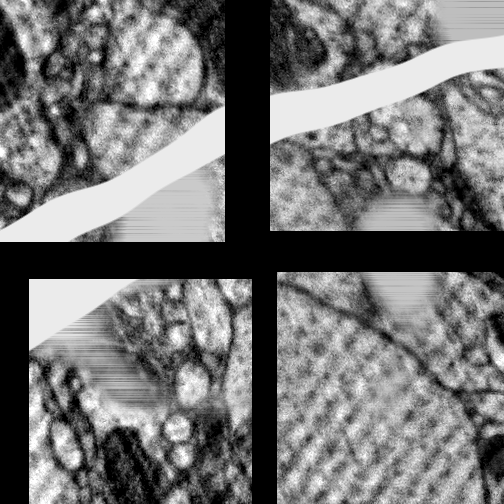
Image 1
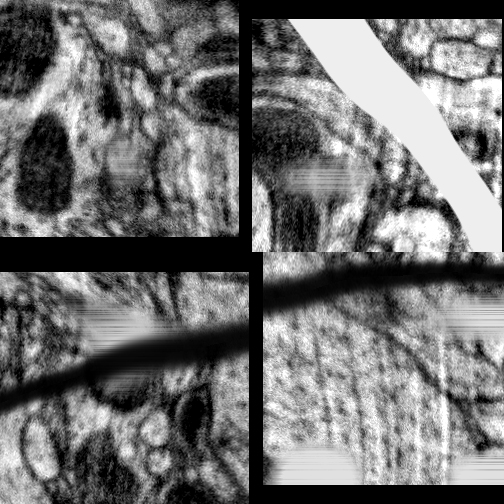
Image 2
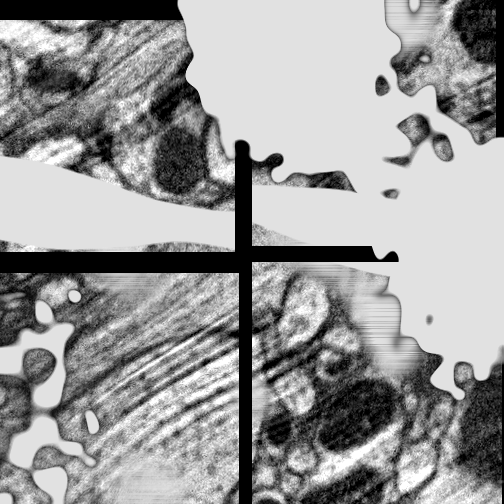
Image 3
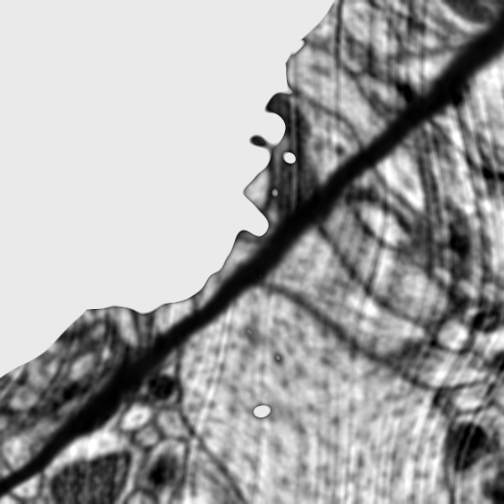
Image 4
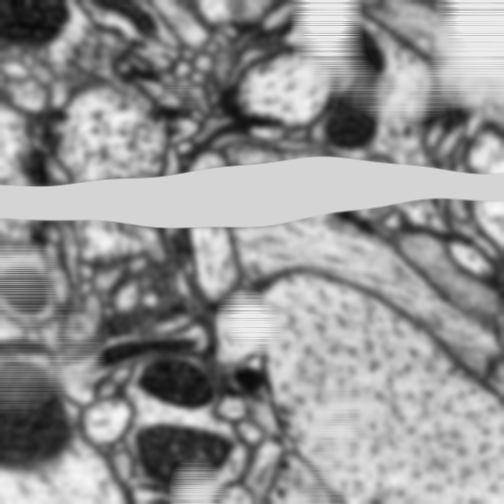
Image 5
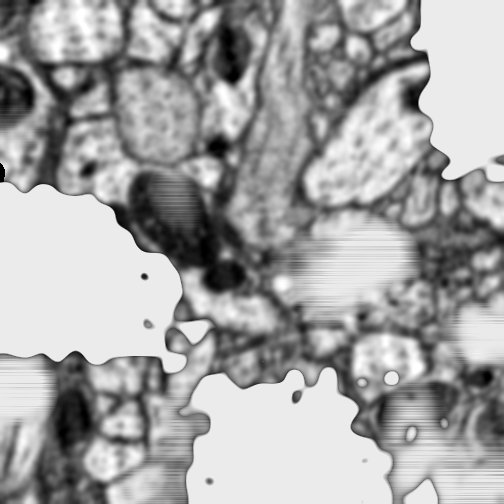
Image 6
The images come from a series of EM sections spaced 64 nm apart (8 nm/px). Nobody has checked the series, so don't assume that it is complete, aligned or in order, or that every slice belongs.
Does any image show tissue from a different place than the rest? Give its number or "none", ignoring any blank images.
6

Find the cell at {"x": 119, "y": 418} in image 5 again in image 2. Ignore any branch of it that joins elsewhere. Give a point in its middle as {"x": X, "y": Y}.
{"x": 42, "y": 453}

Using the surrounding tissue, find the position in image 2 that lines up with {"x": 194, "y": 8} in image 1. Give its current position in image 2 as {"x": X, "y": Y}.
{"x": 264, "y": 150}

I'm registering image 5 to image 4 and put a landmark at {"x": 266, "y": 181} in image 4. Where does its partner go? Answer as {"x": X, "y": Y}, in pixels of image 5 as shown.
{"x": 315, "y": 104}

